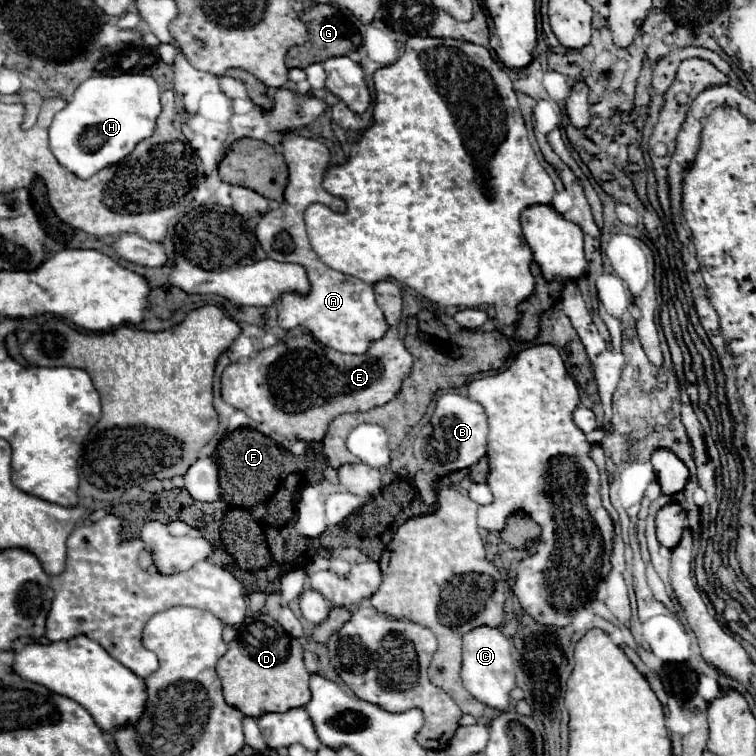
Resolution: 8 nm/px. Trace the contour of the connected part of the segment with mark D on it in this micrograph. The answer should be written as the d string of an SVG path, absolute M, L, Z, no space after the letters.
M262 613L246 617L246 621L238 627L226 655L216 665L226 703L244 715L252 715L254 719L264 713L282 713L294 707L304 707L310 701L310 673L304 667L302 651L302 645L292 639L272 617Z

